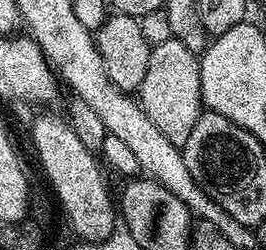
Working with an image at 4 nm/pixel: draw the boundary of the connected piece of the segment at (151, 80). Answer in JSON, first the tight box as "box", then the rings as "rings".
{"box":[137,38,204,147],"rings":[[[170,38],[165,44],[151,48],[149,68],[145,68],[145,80],[137,91],[137,101],[146,116],[157,124],[157,129],[166,136],[170,144],[182,147],[193,133],[200,114],[204,113],[203,93],[201,92],[200,55],[189,52],[181,40]]]}

